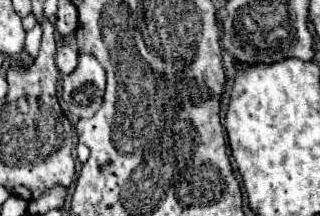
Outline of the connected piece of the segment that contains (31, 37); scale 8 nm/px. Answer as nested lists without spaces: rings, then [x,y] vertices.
[[[37,23],[31,31],[27,31],[27,37],[25,37],[25,49],[29,51],[31,57],[35,57],[37,51],[39,51],[41,35],[43,35],[43,31],[41,31],[41,23]]]

